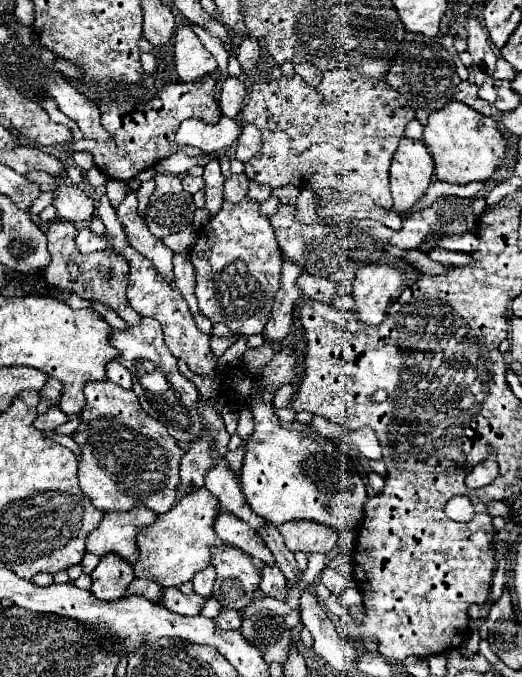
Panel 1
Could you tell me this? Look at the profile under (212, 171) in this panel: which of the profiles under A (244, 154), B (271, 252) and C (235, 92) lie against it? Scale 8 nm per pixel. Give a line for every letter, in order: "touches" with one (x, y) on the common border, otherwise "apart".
A: apart
B: touches (219, 211)
C: apart

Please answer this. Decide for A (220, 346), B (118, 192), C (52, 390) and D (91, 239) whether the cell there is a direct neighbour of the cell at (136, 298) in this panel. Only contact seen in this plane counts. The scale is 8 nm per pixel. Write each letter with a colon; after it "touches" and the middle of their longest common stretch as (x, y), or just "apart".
A: touches (210, 348)
B: touches (110, 201)
C: apart
D: touches (109, 239)

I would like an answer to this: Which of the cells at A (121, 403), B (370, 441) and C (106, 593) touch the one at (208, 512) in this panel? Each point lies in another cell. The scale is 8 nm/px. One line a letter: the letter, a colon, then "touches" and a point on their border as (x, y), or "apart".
A: touches (171, 507)
B: apart
C: touches (133, 572)

